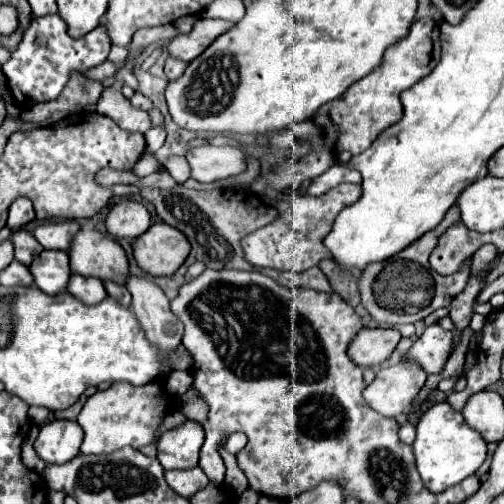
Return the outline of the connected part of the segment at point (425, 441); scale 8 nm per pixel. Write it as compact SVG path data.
M447 402L433 404L419 420L417 424L417 438L413 442L415 458L417 458L417 470L423 478L423 484L431 492L443 492L467 476L475 474L477 468L487 458L487 442L479 432L469 428L463 420L463 414L453 410Z

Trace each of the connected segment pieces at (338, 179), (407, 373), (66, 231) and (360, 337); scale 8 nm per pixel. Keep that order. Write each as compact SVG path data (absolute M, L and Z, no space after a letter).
M341 164L329 168L325 174L321 174L319 178L315 178L311 182L311 186L307 188L307 194L311 196L321 196L325 192L329 192L331 188L343 184L343 182L353 182L353 184L361 184L361 174L357 170L347 170Z
M399 362L389 368L379 368L375 380L365 388L363 396L367 404L383 416L405 414L425 380L427 374L421 368Z
M65 220L65 222L47 222L41 224L33 230L37 242L43 248L53 248L53 250L69 250L75 234L79 232L79 222L75 220Z
M361 328L349 342L347 354L361 368L375 368L391 356L401 340L395 328Z

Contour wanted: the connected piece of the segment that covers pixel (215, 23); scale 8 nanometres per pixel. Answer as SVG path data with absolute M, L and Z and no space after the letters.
M199 18L189 34L179 34L171 40L167 46L169 54L175 58L181 58L189 62L191 58L197 58L211 42L215 42L223 32L231 30L233 22L227 20L211 20L211 18Z

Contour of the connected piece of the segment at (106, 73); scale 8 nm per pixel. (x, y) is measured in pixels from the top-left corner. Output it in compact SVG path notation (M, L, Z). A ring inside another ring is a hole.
M105 60L103 64L99 64L99 66L91 68L91 70L87 70L87 72L85 72L85 76L87 76L89 80L97 80L97 82L103 82L105 78L113 76L113 74L115 74L115 72L117 72L121 66L123 66L123 64L113 64L113 62Z

